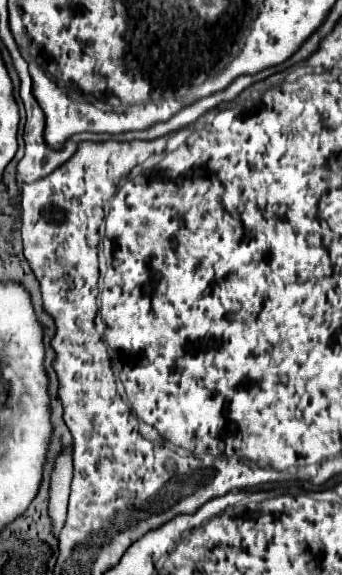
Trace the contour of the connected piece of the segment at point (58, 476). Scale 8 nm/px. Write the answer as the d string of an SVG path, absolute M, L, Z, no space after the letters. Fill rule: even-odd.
M67 449L57 455L51 471L51 481L49 481L47 511L51 515L55 537L59 537L59 531L63 529L67 519L67 499L71 493L71 481L73 481L73 455L71 455L71 449Z

